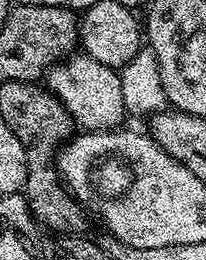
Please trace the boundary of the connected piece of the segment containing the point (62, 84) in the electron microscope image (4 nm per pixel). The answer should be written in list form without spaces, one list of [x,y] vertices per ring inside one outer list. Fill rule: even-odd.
[[[70,55],[54,65],[47,74],[47,88],[61,100],[70,117],[85,131],[116,130],[119,125],[116,119],[105,116],[108,113],[126,112],[120,72],[103,67],[103,63],[95,63],[95,59],[84,55]],[[97,93],[113,93],[113,98],[110,101],[97,101]]]

